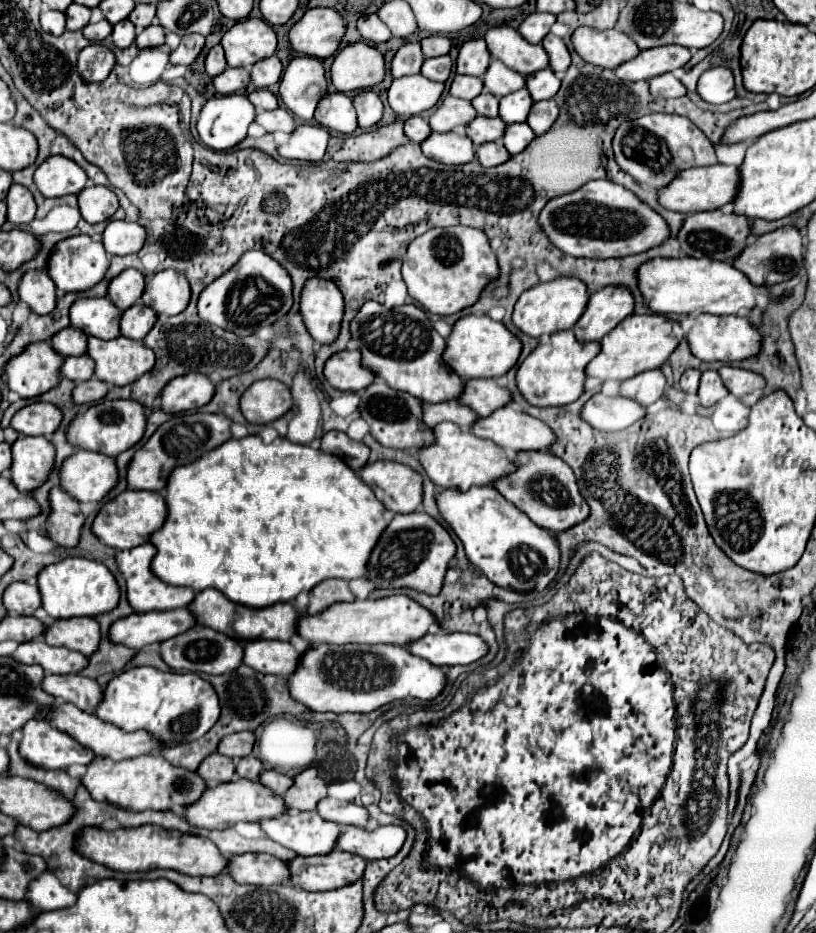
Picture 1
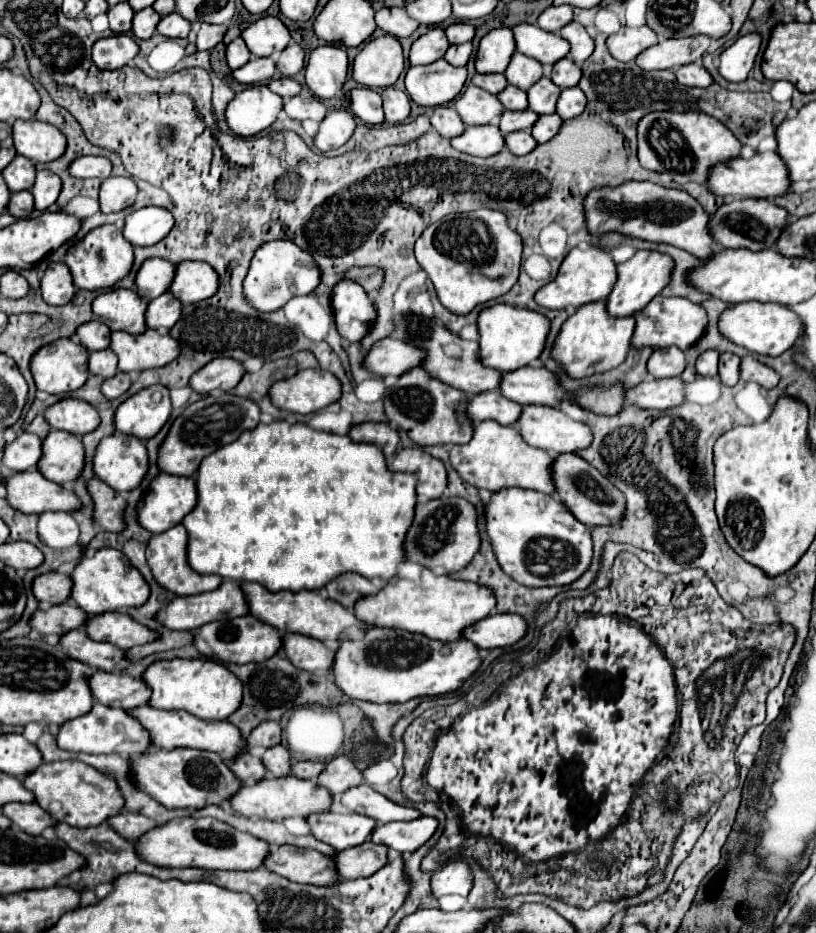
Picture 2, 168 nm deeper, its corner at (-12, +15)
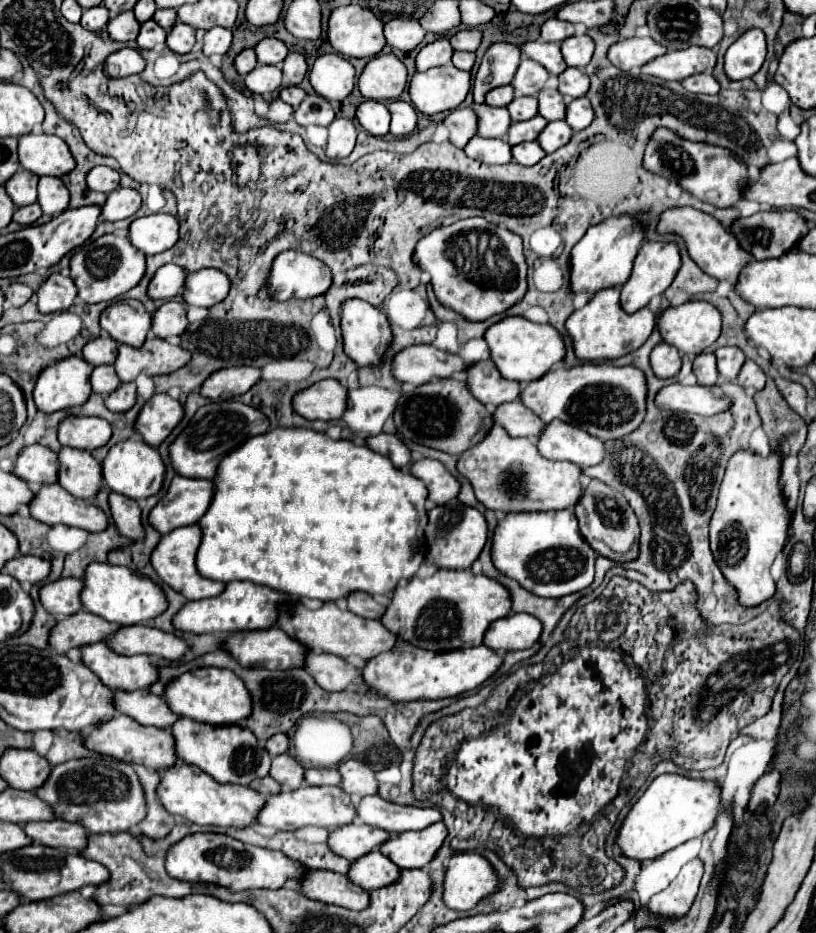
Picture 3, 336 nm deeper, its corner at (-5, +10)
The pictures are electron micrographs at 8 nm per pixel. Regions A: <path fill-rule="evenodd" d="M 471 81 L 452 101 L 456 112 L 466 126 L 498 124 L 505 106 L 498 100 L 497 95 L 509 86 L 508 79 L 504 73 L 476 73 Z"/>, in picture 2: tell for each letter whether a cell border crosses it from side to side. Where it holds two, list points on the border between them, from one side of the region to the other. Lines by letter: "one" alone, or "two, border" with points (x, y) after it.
A: two, border (471, 84), (474, 83), (496, 95)

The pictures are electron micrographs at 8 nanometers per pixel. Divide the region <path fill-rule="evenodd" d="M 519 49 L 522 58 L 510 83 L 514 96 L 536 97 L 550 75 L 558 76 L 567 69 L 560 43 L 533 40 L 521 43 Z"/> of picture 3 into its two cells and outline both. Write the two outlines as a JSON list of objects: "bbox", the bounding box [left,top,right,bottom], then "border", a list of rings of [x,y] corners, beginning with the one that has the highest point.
[{"bbox":[519,40,568,76],"border":[[[533,40],[521,43],[519,49],[522,56],[543,65],[550,75],[558,76],[567,69],[568,65],[563,60],[560,43]]]},{"bbox":[510,56,550,97],"border":[[[522,56],[518,69],[510,83],[514,96],[536,97],[545,87],[550,74],[543,65]]]}]

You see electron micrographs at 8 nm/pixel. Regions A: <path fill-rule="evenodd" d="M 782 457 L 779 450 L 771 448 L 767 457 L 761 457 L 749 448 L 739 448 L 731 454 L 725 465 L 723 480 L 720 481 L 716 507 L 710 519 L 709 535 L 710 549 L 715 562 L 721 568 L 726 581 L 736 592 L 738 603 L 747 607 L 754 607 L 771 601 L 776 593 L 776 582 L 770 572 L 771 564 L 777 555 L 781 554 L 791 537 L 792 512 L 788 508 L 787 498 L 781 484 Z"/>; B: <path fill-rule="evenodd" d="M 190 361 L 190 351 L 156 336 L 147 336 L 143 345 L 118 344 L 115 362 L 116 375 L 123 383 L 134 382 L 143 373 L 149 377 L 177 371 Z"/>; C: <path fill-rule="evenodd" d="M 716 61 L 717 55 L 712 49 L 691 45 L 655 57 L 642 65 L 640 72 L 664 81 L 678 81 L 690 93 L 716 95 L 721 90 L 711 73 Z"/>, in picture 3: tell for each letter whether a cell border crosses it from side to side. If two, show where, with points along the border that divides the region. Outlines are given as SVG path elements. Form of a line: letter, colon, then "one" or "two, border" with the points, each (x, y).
A: one
B: one
C: two, border (710, 73), (696, 72), (679, 81)

